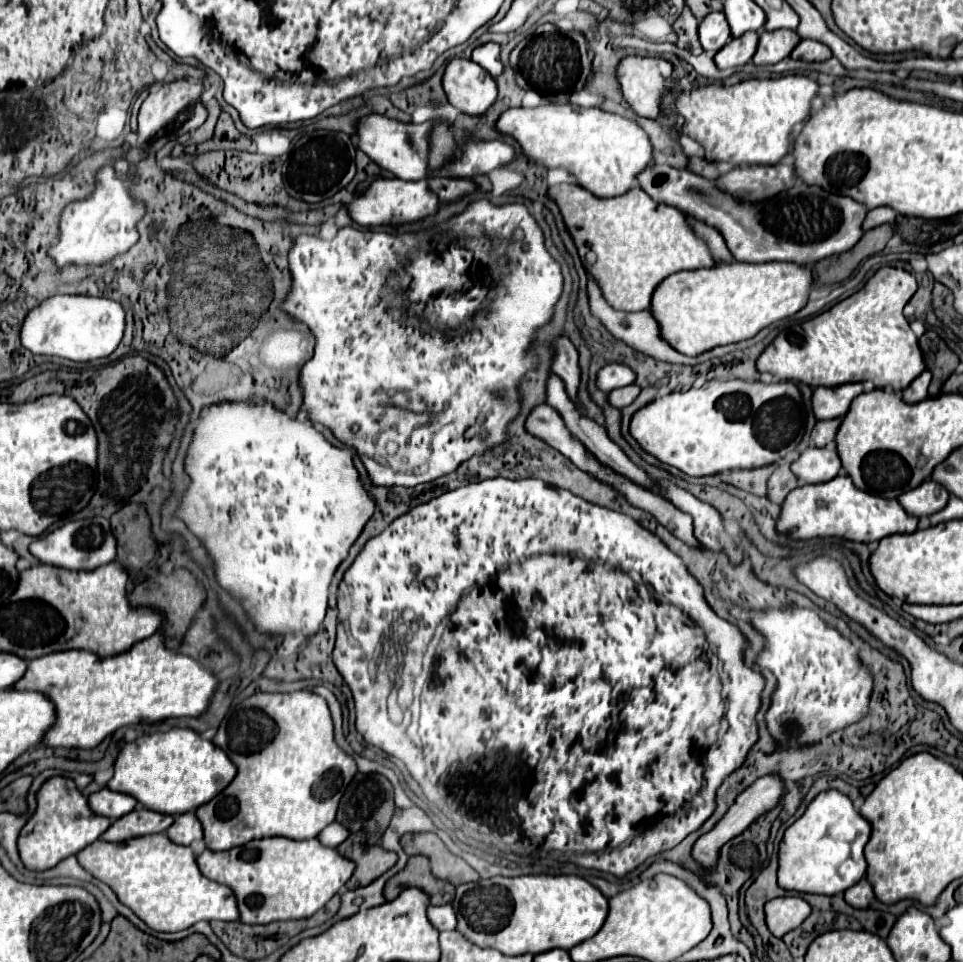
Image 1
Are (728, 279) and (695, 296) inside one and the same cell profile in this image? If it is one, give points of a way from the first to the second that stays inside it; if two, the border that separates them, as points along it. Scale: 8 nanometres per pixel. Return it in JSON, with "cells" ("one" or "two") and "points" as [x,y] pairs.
{"cells":"one","points":[[712,283]]}

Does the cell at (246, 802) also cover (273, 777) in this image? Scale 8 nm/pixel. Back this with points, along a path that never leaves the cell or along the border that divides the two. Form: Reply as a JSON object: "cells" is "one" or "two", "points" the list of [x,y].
{"cells":"one","points":[[257,789]]}

